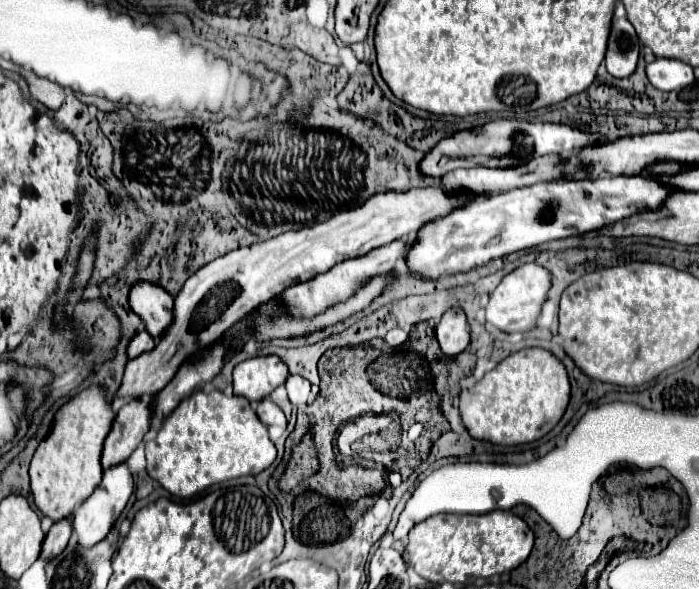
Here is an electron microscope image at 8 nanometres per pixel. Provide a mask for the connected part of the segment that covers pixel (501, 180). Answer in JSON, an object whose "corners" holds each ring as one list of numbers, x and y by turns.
{"corners":[[470,168,470,170,454,170,442,178,442,188,446,192,456,192,460,188,468,188,474,192,500,192,506,188,514,188,520,184,520,168]]}

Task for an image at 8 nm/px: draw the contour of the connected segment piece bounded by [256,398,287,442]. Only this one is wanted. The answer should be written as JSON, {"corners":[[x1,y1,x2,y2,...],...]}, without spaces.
{"corners":[[264,398,258,402,256,414,262,420,262,424,268,427,269,437,273,442,285,432,287,427,286,416,270,398]]}

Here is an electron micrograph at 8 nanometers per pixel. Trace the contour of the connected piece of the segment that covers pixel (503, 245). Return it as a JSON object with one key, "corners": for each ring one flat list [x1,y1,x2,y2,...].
{"corners":[[616,176,616,178,584,178,584,180,554,180,554,182,540,182,528,188,510,190,504,194,494,194,492,198,482,198,468,202,464,208,454,210,446,218,438,218,436,222,426,224,416,234,416,244,410,248,406,266,410,272,420,272,428,278,440,278,448,274,458,274,472,270,476,266,482,266,494,258,502,258,506,254,538,246,548,240,568,238,568,236,580,236,592,230,598,230,600,226,608,226,616,220,628,218,638,212,656,210,664,204,666,196,672,190,652,178,642,176]]}

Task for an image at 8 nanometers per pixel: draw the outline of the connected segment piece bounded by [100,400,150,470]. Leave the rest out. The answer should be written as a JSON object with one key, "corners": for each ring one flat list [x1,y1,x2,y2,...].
{"corners":[[140,400,124,404,116,412,108,438,104,440,100,460,102,468,108,470,108,466,126,462,130,454,138,448,138,444,144,440,148,430,150,430,150,402]]}

